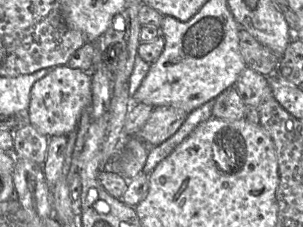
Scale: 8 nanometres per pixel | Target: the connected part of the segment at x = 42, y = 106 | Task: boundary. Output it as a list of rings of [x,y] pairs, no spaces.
[[[65,65],[54,67],[45,77],[37,81],[30,94],[26,122],[47,137],[69,135],[76,128],[82,112],[92,103],[91,73]]]

